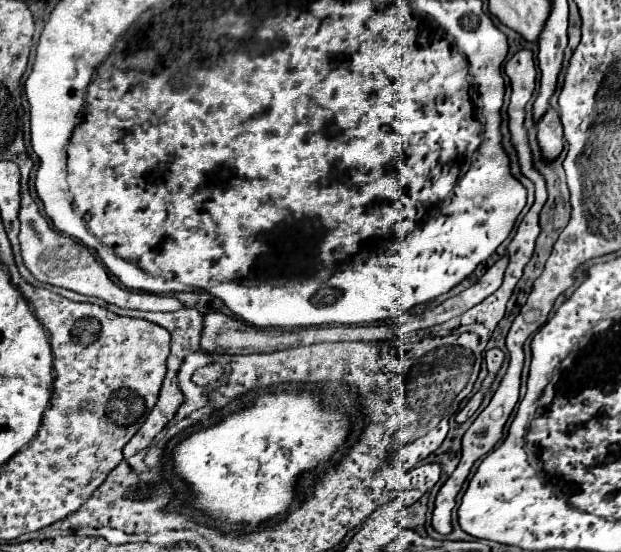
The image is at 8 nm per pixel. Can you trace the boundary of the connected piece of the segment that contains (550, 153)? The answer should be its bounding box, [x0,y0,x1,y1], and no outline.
[537,110,563,162]

